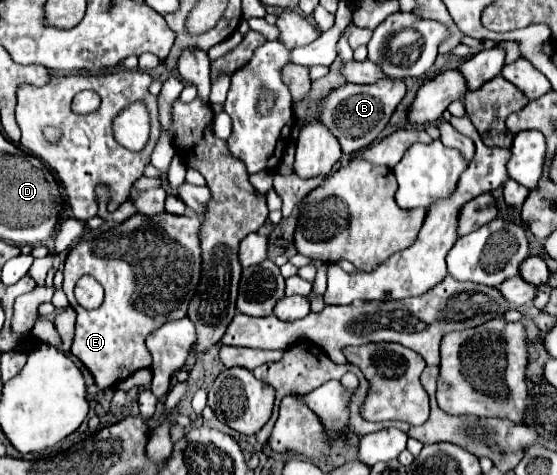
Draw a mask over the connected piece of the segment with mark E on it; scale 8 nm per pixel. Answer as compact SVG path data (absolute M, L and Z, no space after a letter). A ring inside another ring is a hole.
M135 214L123 224L107 230L93 240L79 240L65 260L63 290L69 304L77 310L75 338L71 352L91 370L99 388L111 388L117 382L131 376L135 370L151 366L151 354L145 348L145 336L161 328L169 320L181 320L187 316L187 306L201 280L201 242L199 242L201 220L197 216L173 216L159 214L159 220ZM81 276L93 276L105 288L105 300L97 310L83 310L73 298L73 288Z

